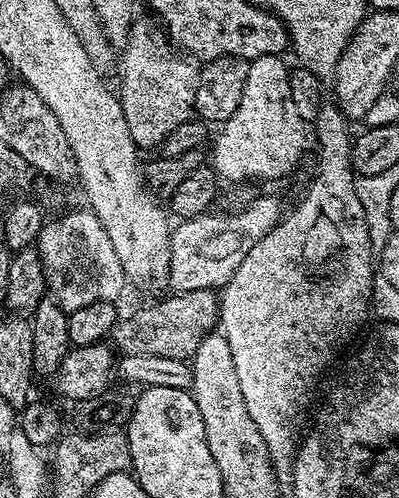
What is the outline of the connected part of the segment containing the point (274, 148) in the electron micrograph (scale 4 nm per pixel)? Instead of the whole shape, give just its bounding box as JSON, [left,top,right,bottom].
[211,56,307,182]

